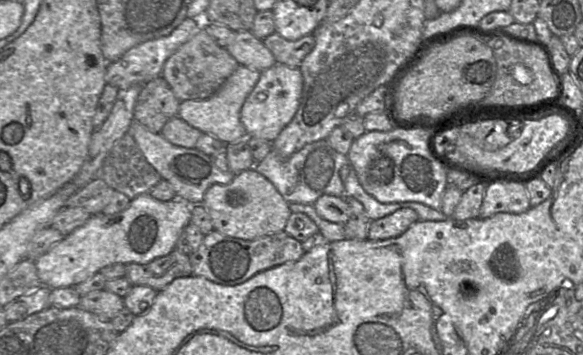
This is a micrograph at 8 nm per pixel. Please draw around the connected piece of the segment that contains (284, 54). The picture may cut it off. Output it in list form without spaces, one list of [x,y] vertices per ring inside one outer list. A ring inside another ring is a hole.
[[[274,32],[263,39],[263,42],[274,55],[277,64],[297,68],[315,46],[315,38],[312,34],[289,41]]]

